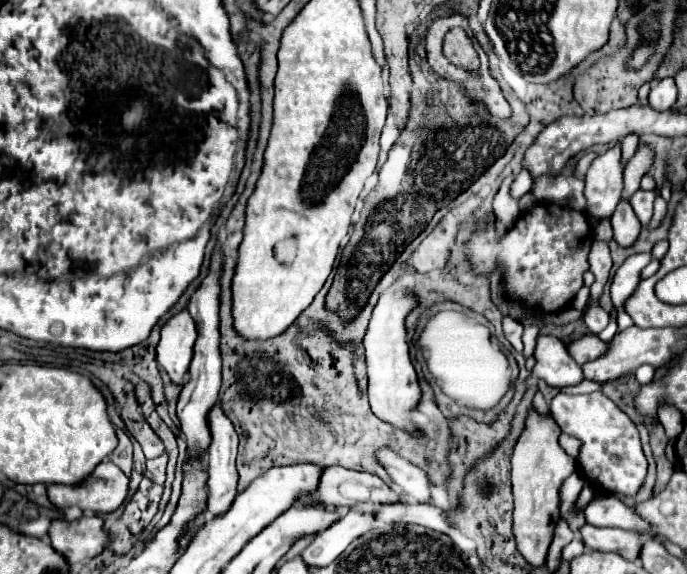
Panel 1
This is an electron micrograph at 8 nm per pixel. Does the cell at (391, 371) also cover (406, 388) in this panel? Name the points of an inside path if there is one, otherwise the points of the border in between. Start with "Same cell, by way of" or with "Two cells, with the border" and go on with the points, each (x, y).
Same cell, by way of (394, 384)

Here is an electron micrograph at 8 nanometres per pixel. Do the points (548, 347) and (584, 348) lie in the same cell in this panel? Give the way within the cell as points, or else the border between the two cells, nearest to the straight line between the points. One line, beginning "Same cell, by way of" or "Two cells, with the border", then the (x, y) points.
Two cells, with the border (565, 344), (566, 350), (570, 353), (570, 356), (572, 356), (572, 358), (579, 365), (581, 365)

